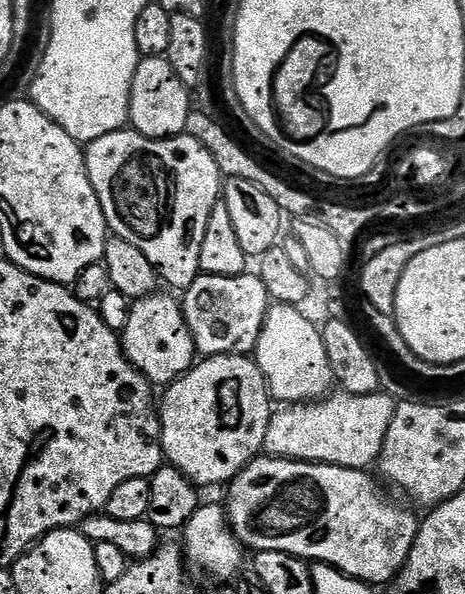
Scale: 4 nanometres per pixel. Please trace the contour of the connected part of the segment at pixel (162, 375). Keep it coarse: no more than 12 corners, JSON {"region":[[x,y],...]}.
{"region":[[155,294],[130,305],[122,349],[151,385],[196,363],[182,305]]}

